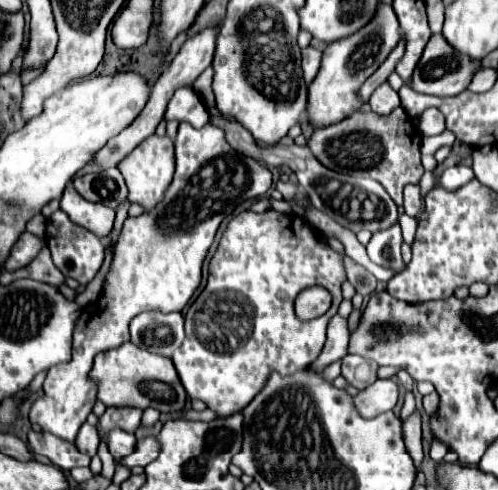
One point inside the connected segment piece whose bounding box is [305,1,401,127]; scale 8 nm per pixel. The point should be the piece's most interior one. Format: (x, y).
(347, 63)

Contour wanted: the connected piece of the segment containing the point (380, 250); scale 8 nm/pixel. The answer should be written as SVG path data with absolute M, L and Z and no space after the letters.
M397 221L391 227L373 233L371 241L367 243L367 253L371 261L383 267L393 267L395 271L401 271L403 269L401 245L403 245L403 235L401 235L401 225Z

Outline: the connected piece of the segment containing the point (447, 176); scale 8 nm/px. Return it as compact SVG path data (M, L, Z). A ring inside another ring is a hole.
M451 167L451 169L443 171L443 175L439 179L439 185L443 185L445 191L455 191L471 179L473 179L473 169L471 167Z

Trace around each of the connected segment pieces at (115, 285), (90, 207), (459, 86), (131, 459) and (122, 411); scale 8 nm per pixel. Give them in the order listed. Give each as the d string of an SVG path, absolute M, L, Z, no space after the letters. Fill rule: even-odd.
M181 123L175 137L175 177L165 193L163 203L151 213L127 217L115 257L107 273L107 285L101 297L83 308L81 321L73 333L73 359L47 371L43 397L39 397L29 421L41 425L65 441L75 441L79 427L95 403L95 385L89 381L93 357L99 351L119 347L129 339L129 323L135 315L151 309L183 311L195 289L201 285L201 267L221 221L233 213L245 199L259 199L271 187L271 171L241 153L225 139L225 131L213 123L201 129ZM47 395L47 399L45 399Z
M71 185L65 189L59 205L73 223L89 229L97 237L105 237L111 231L111 225L115 219L115 209L83 199L79 193L75 193L75 189Z
M431 35L423 57L419 59L411 79L407 81L407 85L411 89L415 89L417 93L429 93L429 95L459 95L463 89L467 89L473 71L479 67L479 63L471 65L471 61L467 61L467 57L463 57L461 53L455 53L455 49L451 49L451 45L443 39L443 35Z
M147 437L147 439L141 439L137 443L135 451L131 455L123 457L121 461L123 461L123 467L127 467L127 469L133 469L137 465L145 467L157 457L157 453L159 453L159 449L155 449L155 437Z
M107 407L107 411L101 415L101 427L105 429L105 433L115 427L133 433L141 425L141 415L143 409L137 407Z

